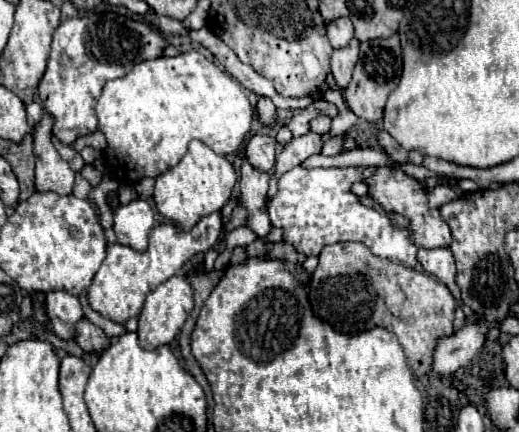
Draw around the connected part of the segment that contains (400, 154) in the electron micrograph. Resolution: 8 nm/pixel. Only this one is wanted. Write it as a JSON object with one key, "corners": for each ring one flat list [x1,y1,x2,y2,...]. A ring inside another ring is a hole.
{"corners":[[378,131,378,135,376,135,376,139,378,139,378,143,380,143,380,147,394,159,394,161,398,161,398,163,406,163,406,159,408,159,408,153,386,133,386,131]]}

